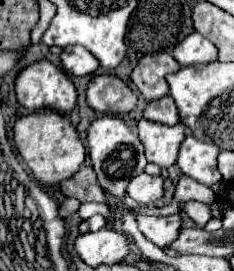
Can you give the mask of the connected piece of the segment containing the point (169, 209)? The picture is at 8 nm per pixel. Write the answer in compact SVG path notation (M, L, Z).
M182 177L176 185L176 190L174 193L174 199L164 205L164 207L152 207L150 215L174 215L174 213L180 213L182 211L182 205L188 203L188 201L198 201L198 203L212 203L216 197L212 193L210 187L190 179L190 177Z

